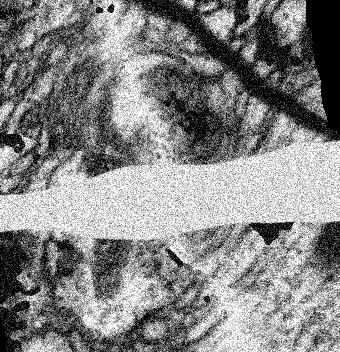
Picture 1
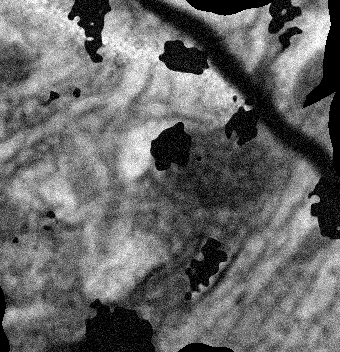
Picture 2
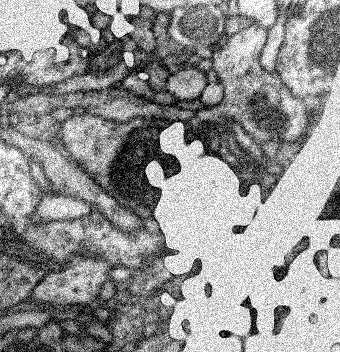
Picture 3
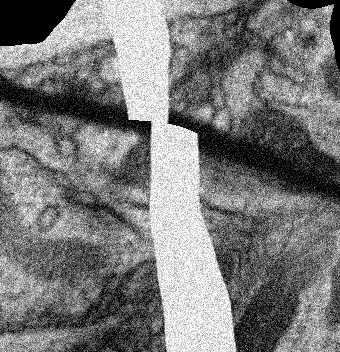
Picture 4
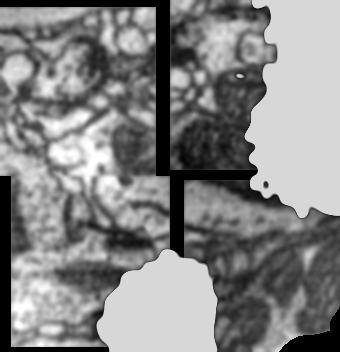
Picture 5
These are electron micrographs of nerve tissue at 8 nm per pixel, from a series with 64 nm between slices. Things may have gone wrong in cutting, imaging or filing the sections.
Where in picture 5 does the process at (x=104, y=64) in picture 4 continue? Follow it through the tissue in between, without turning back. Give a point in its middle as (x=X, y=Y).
(x=131, y=42)

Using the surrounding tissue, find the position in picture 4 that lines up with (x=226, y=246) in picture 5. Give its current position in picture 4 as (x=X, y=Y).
(x=267, y=235)

